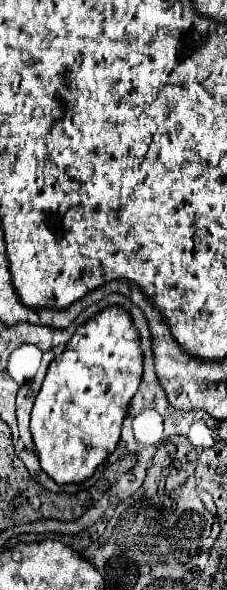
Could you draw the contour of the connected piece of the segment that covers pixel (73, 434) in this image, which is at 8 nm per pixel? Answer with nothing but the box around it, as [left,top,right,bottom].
[30,306,142,484]

